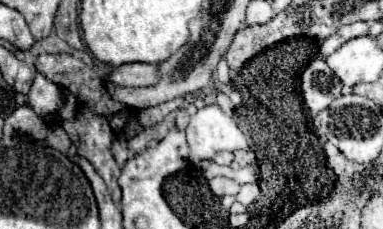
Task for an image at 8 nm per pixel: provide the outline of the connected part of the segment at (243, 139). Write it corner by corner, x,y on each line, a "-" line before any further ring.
206,105
192,115
186,139
192,159
212,159
216,153
250,149
248,135
218,105

